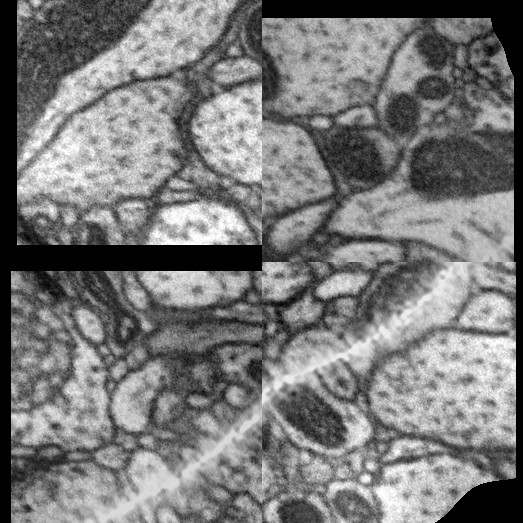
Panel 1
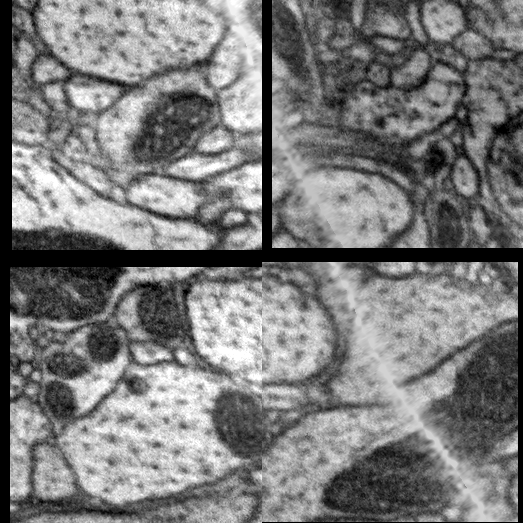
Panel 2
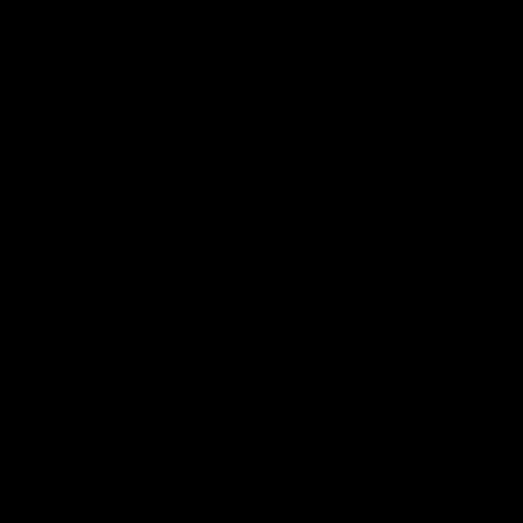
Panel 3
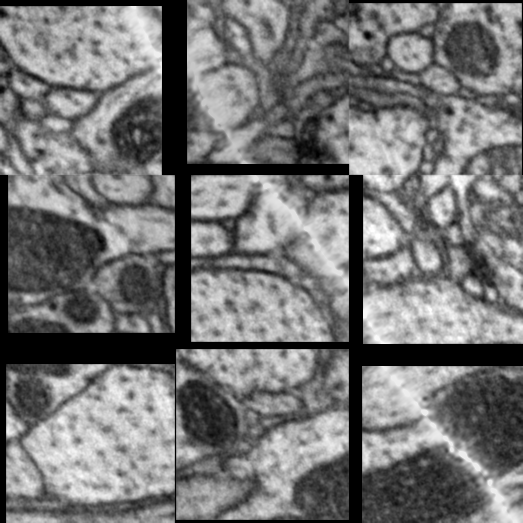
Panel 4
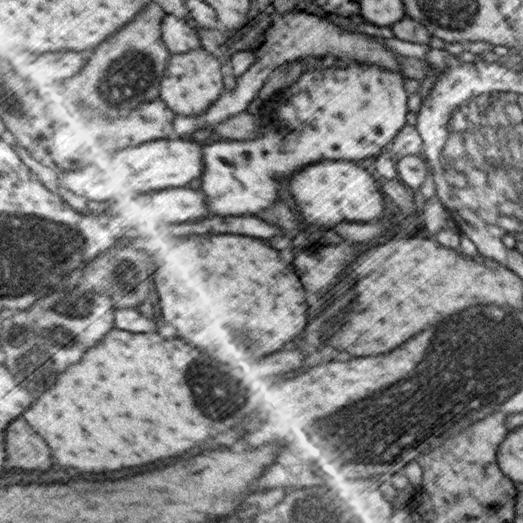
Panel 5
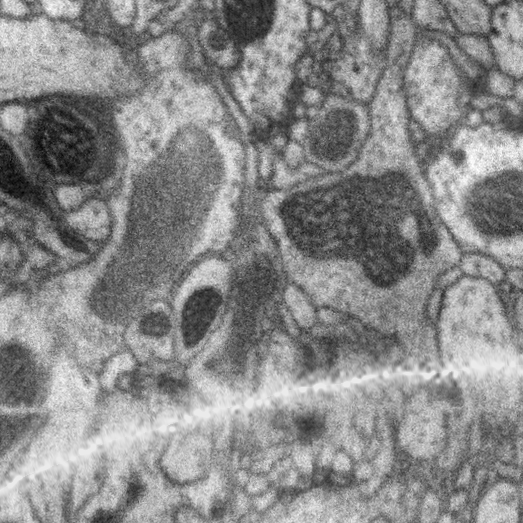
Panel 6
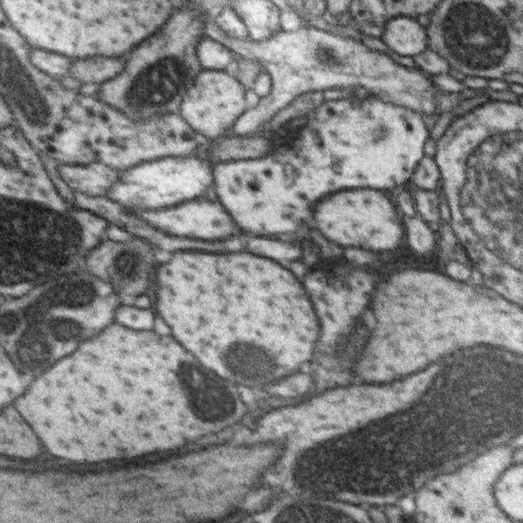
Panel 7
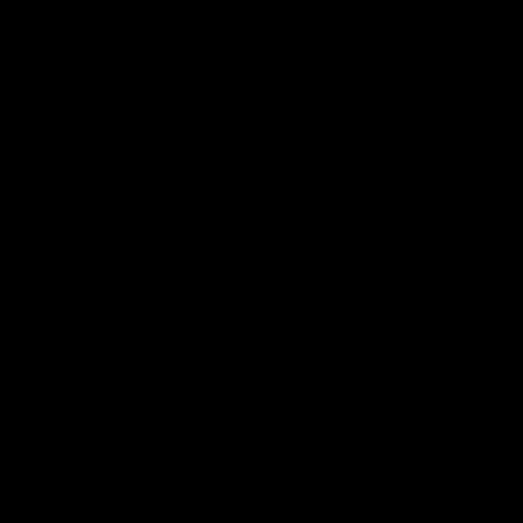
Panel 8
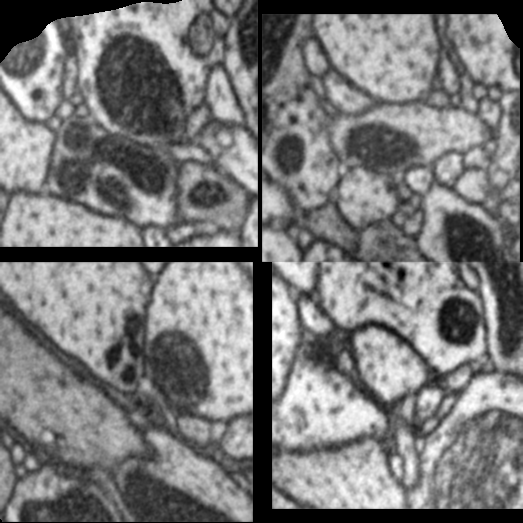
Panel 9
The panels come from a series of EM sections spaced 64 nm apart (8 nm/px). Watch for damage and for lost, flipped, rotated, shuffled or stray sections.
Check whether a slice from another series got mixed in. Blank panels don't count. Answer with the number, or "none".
6

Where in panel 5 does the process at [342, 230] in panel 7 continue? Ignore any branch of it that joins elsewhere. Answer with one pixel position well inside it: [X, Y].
[329, 193]

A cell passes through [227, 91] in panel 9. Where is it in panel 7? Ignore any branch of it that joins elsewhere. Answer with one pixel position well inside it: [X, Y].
[96, 180]

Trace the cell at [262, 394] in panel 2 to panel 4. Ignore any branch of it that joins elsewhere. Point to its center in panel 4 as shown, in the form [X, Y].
[266, 404]

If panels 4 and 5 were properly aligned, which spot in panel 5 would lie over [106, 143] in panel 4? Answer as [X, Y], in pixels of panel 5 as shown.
[88, 105]

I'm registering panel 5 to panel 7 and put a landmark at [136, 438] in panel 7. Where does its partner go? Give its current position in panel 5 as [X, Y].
[150, 442]

